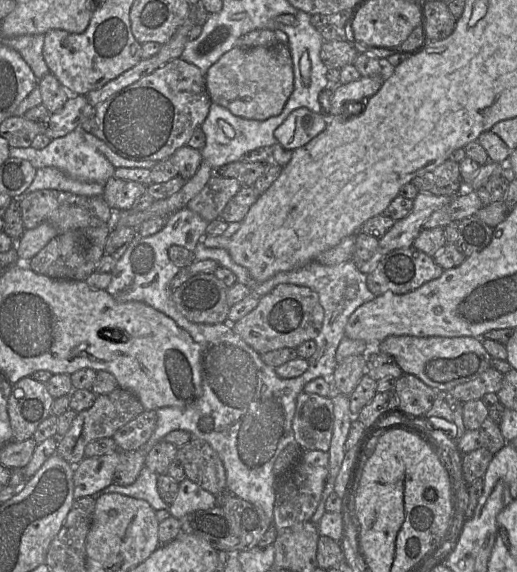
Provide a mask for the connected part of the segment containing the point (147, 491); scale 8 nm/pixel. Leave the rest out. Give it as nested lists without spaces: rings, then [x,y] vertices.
[[[144,466],[134,483],[131,485],[121,486],[115,483],[110,484],[103,490],[95,493],[94,499],[105,493],[120,493],[129,497],[145,500],[154,510],[167,509],[169,505],[162,500],[157,487],[158,475]]]

